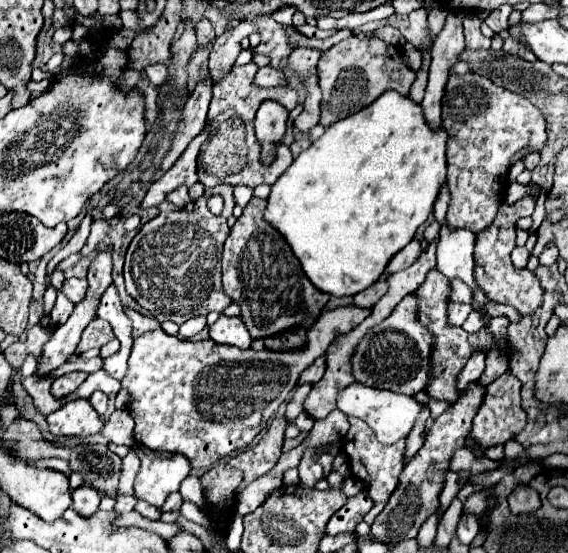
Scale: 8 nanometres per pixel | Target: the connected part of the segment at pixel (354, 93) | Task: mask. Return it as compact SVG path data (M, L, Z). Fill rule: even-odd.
M347 37L345 41L323 51L317 65L317 75L323 93L321 123L325 127L365 109L389 89L401 95L409 95L409 89L415 81L415 73L409 71L409 67L403 63L403 51L375 37L363 41L357 37Z

